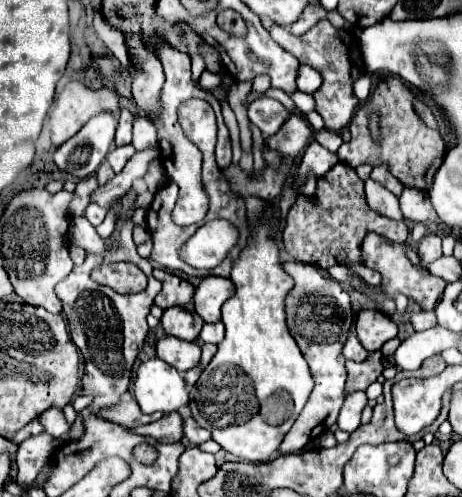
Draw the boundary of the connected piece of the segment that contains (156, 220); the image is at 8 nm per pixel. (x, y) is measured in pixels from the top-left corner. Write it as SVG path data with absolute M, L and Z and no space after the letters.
M168 183L156 193L154 203L146 213L148 231L150 231L152 243L154 243L150 257L152 257L152 261L156 261L166 271L196 275L196 269L190 267L188 263L184 263L178 253L180 253L180 247L194 235L194 231L200 225L178 227L172 221L170 215L172 215L172 209L176 205L176 199L178 199L178 185Z

